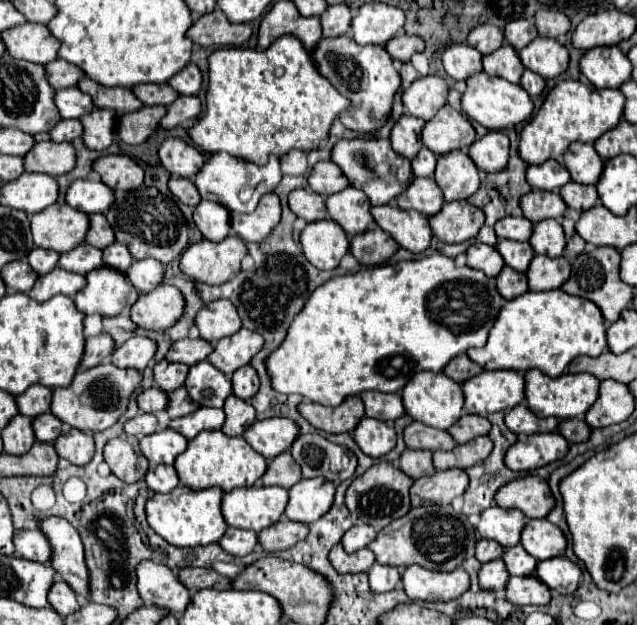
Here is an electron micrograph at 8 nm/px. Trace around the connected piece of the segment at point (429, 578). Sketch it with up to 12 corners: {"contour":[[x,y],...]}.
{"contour":[[408,566],[402,584],[412,600],[448,602],[470,588],[464,568],[436,572]]}

